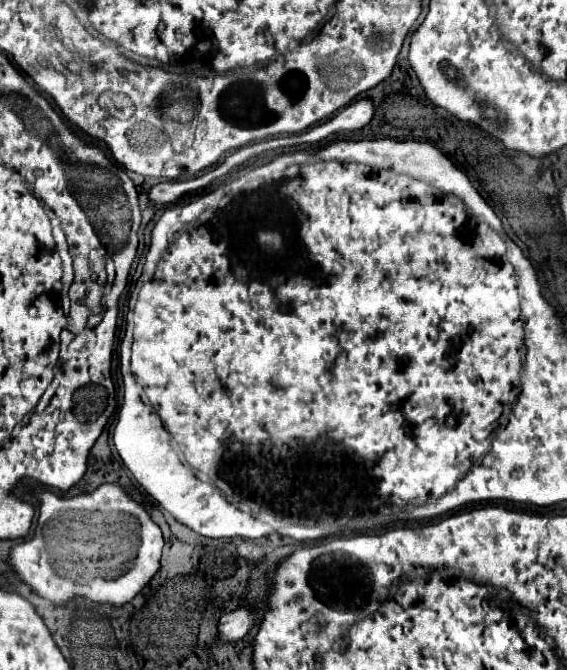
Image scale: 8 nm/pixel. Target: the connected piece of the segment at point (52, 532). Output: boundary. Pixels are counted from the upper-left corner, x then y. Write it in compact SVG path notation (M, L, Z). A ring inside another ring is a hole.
M105 483L97 487L93 493L85 493L71 499L61 499L55 493L41 491L35 493L39 499L39 523L35 529L35 537L11 549L11 565L15 565L17 575L31 585L41 597L63 603L69 597L87 597L93 601L103 601L111 605L129 603L157 573L163 537L161 529L153 523L153 519L145 513L145 509L127 497L127 493L113 483ZM71 583L79 583L83 587L73 587Z

